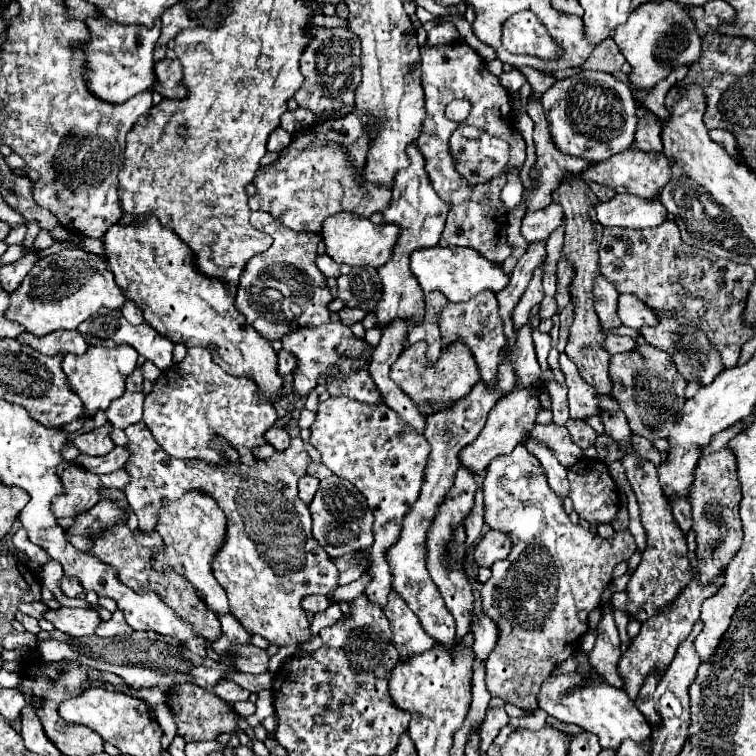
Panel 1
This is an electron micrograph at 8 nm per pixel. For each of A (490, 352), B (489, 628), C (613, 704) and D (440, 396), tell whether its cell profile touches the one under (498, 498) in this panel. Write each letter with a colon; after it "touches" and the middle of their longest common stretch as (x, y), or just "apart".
A: apart
B: touches (498, 634)
C: touches (539, 690)
D: apart

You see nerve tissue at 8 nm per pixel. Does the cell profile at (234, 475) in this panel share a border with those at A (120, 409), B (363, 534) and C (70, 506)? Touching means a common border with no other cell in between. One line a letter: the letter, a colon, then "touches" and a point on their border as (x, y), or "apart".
A: touches (133, 423)
B: touches (314, 537)
C: touches (129, 478)

